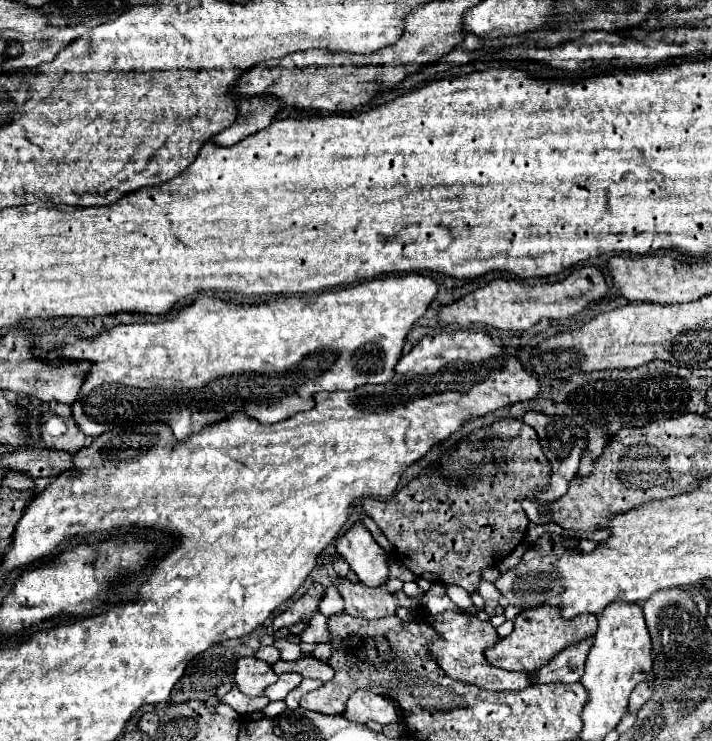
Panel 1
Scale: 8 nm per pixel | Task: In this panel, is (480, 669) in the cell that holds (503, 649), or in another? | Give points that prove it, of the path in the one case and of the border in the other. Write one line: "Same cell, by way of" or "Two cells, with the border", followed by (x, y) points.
Two cells, with the border (500, 638), (492, 647), (485, 649), (484, 654), (487, 661), (491, 665), (505, 671), (532, 674)

